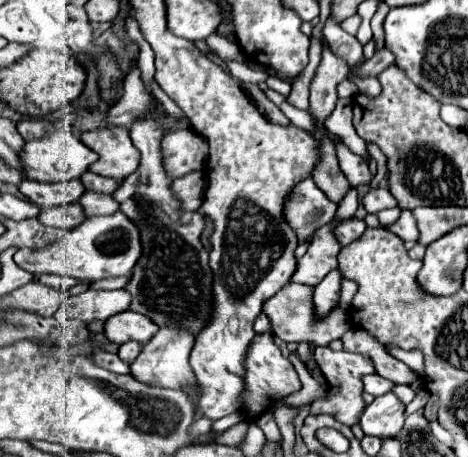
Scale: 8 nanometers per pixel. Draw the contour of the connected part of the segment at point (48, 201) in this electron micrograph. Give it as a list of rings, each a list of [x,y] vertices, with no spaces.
[[[24,179],[20,183],[20,191],[34,205],[38,205],[42,209],[50,209],[56,205],[76,203],[86,189],[80,179],[72,179],[72,181],[64,181],[64,183],[40,183],[40,181]]]

